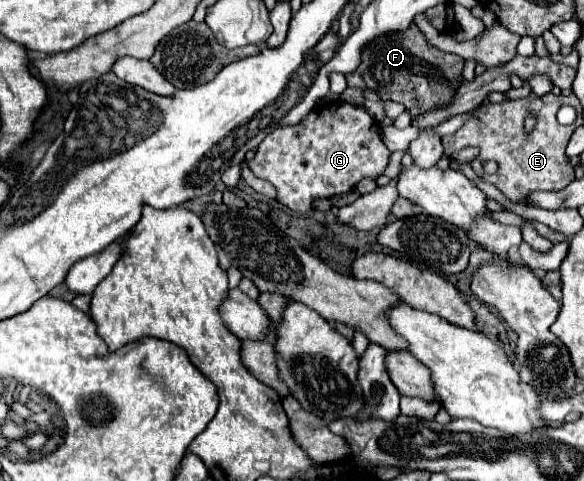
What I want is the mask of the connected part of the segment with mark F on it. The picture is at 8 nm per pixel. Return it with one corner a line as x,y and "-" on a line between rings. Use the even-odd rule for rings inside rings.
413,24
405,32
387,34
371,42
363,50
361,66
347,76
347,82
349,86
377,92
381,100
401,102
409,116
415,120
425,112
439,110
451,104
455,90
459,88
463,66
465,66
463,58
441,52
439,48
431,46
423,32
417,30
417,26

